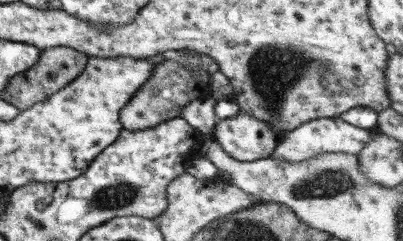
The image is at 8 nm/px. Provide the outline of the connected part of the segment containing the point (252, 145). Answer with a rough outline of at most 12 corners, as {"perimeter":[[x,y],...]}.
{"perimeter":[[244,111],[213,139],[238,161],[266,159],[286,135]]}

